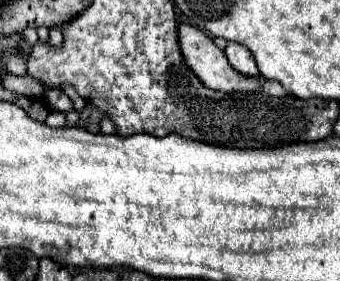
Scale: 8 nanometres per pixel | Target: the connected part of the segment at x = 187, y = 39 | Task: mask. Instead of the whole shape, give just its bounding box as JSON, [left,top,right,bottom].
[177,24,263,92]

